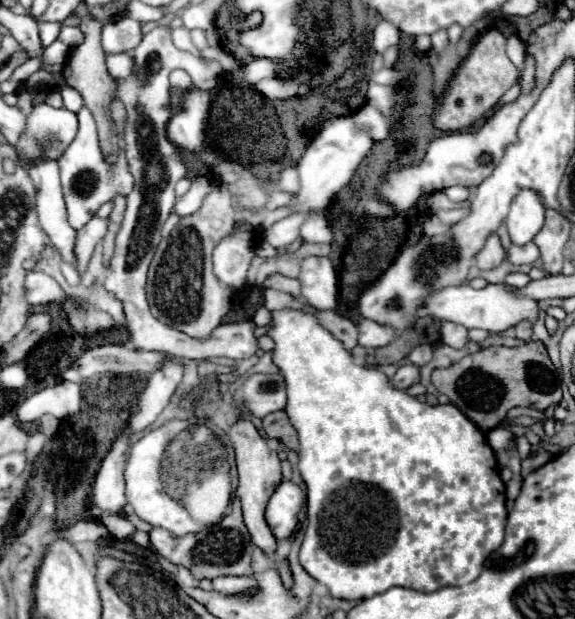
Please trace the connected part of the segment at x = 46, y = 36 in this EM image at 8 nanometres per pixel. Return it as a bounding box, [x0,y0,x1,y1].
[39,22,61,48]

